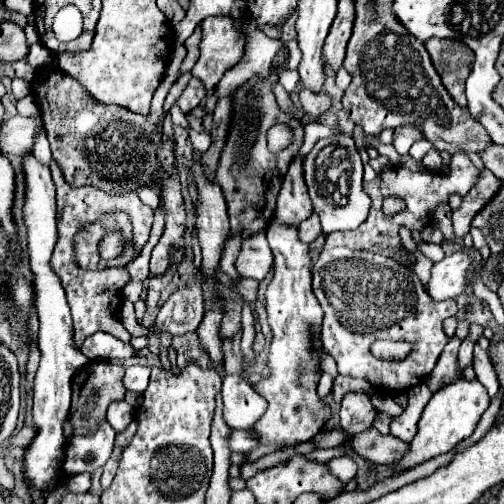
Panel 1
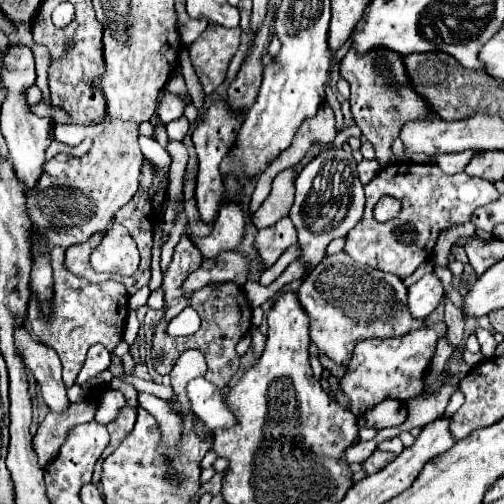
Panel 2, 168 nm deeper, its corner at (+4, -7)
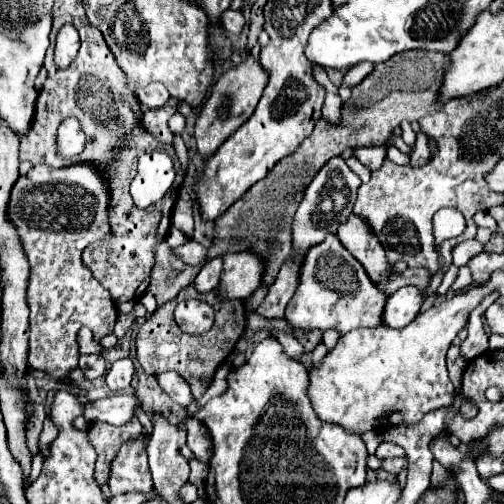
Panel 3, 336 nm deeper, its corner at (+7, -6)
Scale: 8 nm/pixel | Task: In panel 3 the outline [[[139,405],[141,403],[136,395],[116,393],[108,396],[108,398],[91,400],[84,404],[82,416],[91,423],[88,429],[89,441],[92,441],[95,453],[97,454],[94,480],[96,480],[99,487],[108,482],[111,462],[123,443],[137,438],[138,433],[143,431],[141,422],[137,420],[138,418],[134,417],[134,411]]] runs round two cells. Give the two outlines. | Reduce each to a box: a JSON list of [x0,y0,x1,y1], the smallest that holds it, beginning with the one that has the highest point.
[[82,393,141,426],[89,417,143,487]]

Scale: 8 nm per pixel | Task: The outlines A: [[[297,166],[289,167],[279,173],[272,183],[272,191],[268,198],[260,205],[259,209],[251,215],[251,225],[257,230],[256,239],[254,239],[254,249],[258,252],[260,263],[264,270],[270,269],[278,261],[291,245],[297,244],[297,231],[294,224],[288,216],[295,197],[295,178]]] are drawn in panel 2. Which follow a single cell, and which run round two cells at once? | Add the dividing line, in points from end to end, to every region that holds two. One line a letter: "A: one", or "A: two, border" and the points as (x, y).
A: two, border (287, 216), (282, 216), (276, 222), (257, 230)

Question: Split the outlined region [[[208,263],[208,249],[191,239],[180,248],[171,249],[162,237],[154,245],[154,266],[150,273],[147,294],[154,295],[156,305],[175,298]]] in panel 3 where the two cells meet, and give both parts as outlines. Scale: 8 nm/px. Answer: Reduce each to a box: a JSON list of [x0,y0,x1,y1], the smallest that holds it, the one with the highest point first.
[[147,237,202,305],[173,239,208,267]]

